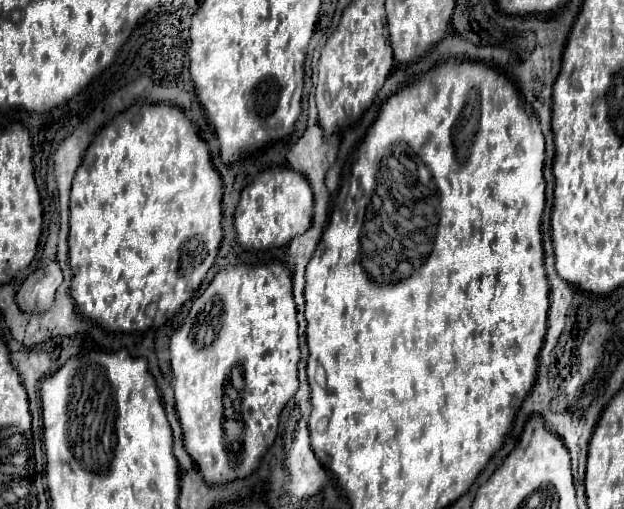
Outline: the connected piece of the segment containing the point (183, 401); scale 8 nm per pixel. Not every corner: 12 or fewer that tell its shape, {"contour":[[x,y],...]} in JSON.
{"contour":[[291,271],[215,275],[171,337],[183,445],[257,471],[297,391]]}

